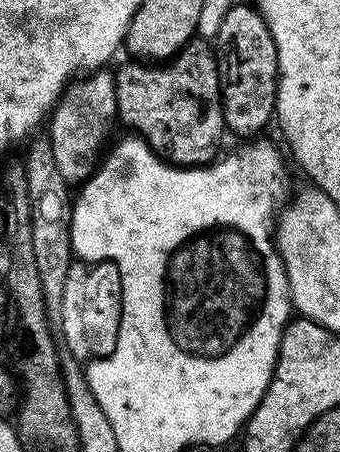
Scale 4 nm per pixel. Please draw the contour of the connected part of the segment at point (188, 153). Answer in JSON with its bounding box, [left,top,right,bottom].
[114,39,226,167]

